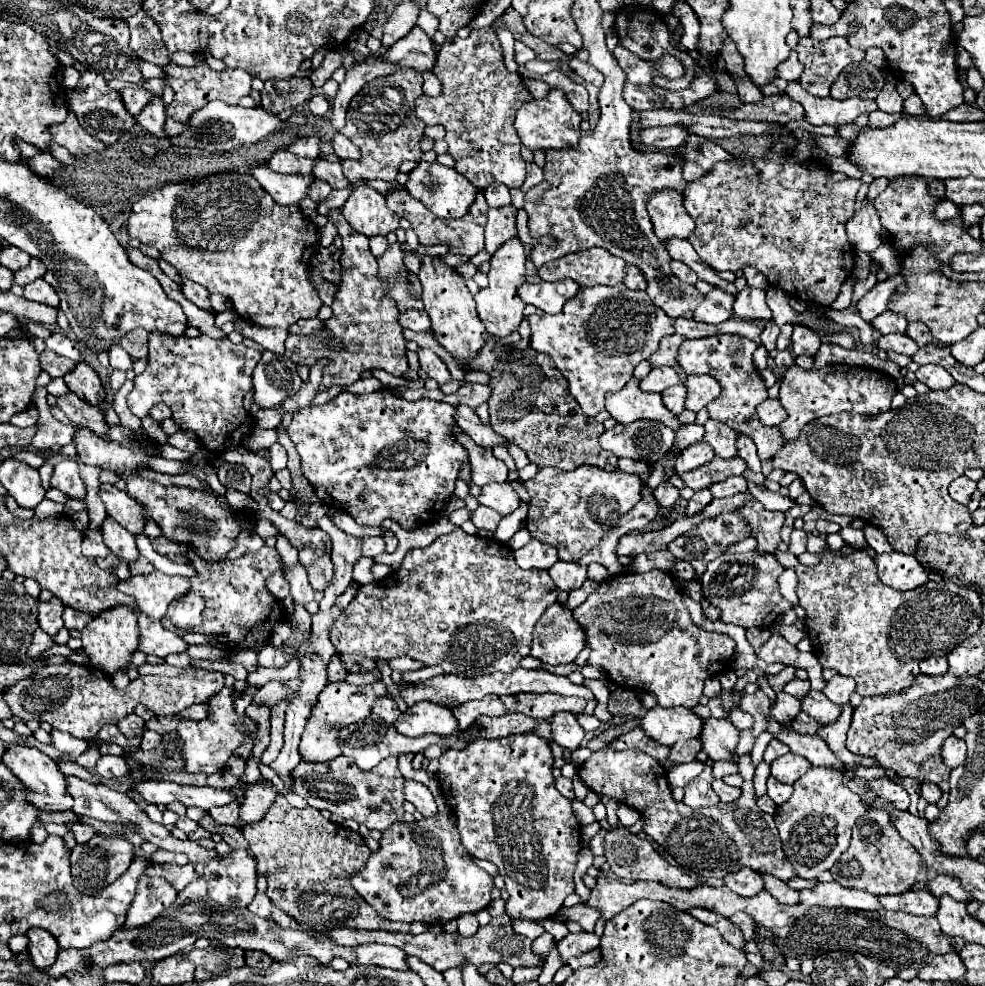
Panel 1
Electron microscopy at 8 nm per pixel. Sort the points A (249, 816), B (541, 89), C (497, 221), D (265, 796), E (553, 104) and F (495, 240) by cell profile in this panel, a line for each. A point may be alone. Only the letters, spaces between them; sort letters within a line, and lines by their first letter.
A D
B
C F
E

